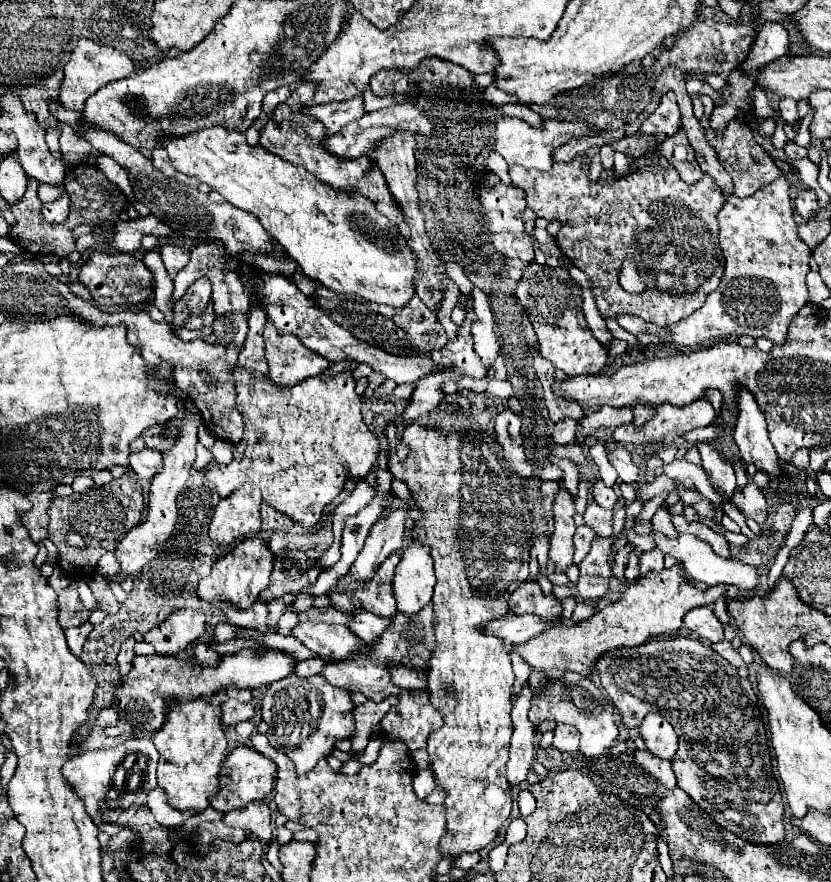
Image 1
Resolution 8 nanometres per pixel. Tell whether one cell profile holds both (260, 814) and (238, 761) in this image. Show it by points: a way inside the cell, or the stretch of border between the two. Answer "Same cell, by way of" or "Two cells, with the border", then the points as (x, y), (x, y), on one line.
Two cells, with the border (224, 814), (236, 810), (240, 811), (242, 808), (247, 807), (249, 803), (265, 802)

